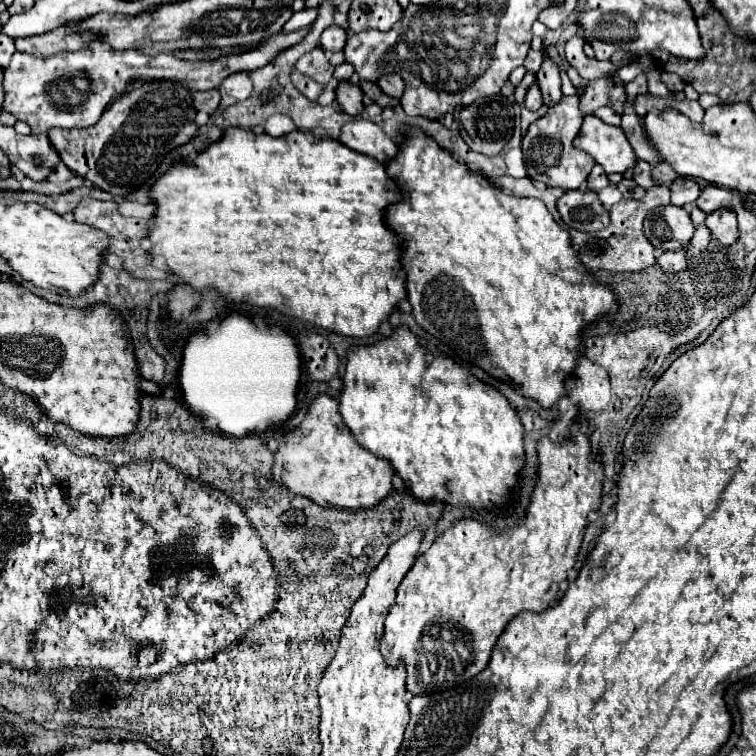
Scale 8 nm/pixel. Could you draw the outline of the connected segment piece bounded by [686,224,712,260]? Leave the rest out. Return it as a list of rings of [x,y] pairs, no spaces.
[[[702,224],[702,226],[698,226],[698,228],[696,228],[696,232],[694,232],[694,236],[692,236],[692,242],[686,246],[686,258],[690,260],[690,258],[698,256],[700,252],[704,252],[710,240],[712,240],[710,230],[708,230],[704,224]]]

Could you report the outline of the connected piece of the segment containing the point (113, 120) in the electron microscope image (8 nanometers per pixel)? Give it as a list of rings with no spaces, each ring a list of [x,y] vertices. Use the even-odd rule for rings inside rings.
[[[152,80],[152,82],[132,82],[126,94],[118,96],[102,114],[100,122],[86,130],[50,130],[48,138],[54,148],[60,152],[62,162],[76,172],[80,178],[90,180],[96,188],[108,190],[114,196],[128,196],[138,190],[160,166],[166,150],[172,152],[178,146],[188,144],[198,134],[198,126],[194,122],[196,110],[192,106],[192,92],[180,84],[168,80]]]

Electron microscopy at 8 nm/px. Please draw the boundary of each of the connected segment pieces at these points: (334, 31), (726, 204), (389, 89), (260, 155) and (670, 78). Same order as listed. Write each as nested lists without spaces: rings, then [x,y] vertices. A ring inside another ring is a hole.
[[[334,24],[334,26],[330,26],[330,28],[326,28],[326,30],[322,32],[322,38],[320,38],[322,50],[324,50],[324,52],[338,52],[338,50],[344,48],[346,38],[348,38],[346,30],[344,30],[342,26],[336,26],[336,24]]]
[[[706,186],[702,188],[696,204],[700,210],[704,210],[706,214],[718,210],[718,208],[732,208],[738,210],[740,206],[744,206],[744,198],[748,194],[742,192],[730,192],[726,188],[718,188],[718,186]]]
[[[386,74],[378,80],[378,86],[382,88],[382,92],[386,92],[392,98],[402,98],[404,94],[404,82],[400,74]]]
[[[228,128],[224,136],[210,144],[208,150],[198,154],[198,164],[176,164],[170,172],[166,172],[154,188],[150,190],[150,198],[156,202],[158,212],[152,218],[152,230],[148,240],[152,242],[152,254],[160,254],[166,258],[166,264],[172,268],[174,274],[182,276],[186,284],[190,284],[194,290],[206,290],[206,288],[218,288],[218,292],[226,294],[228,298],[236,302],[248,302],[264,308],[274,308],[282,314],[312,322],[324,330],[336,332],[340,336],[372,336],[378,332],[380,324],[392,314],[392,310],[406,298],[406,274],[400,272],[400,250],[402,238],[394,234],[386,222],[384,222],[384,210],[392,202],[402,200],[402,192],[398,190],[396,182],[386,174],[386,166],[370,156],[364,156],[360,152],[350,150],[348,146],[340,144],[332,138],[318,138],[312,132],[300,132],[294,130],[286,136],[274,138],[266,132],[254,132],[244,128]]]
[[[668,72],[662,74],[662,82],[664,82],[664,84],[668,86],[668,90],[672,90],[672,92],[680,92],[680,90],[684,90],[684,86],[686,86],[684,80],[680,80],[676,74],[668,74]]]

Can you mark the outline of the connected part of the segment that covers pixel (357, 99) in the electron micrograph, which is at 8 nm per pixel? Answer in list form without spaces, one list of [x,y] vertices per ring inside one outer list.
[[[344,80],[338,84],[338,90],[336,90],[336,102],[340,106],[342,112],[350,114],[350,116],[358,116],[362,110],[364,110],[364,102],[362,102],[364,94],[358,86],[358,82],[352,82],[352,80]]]

